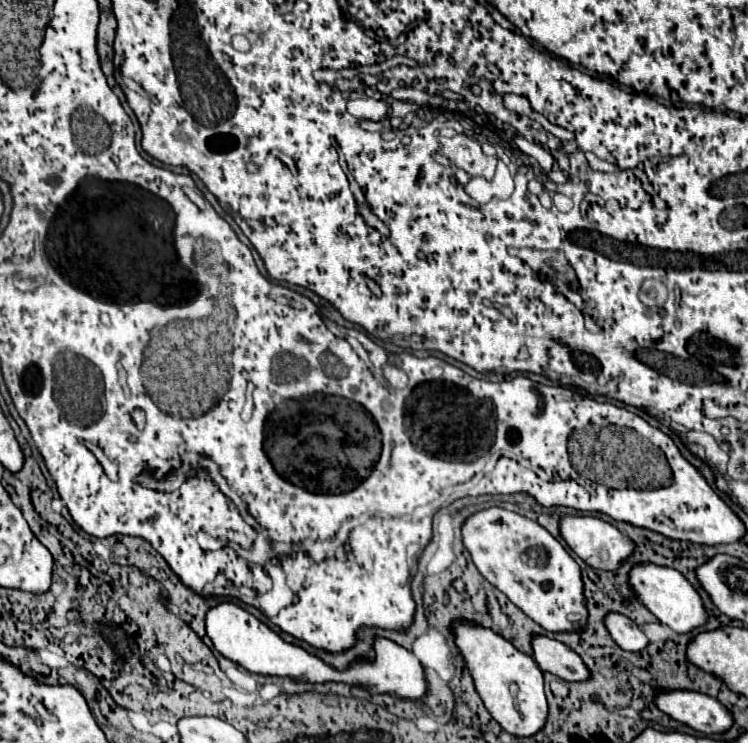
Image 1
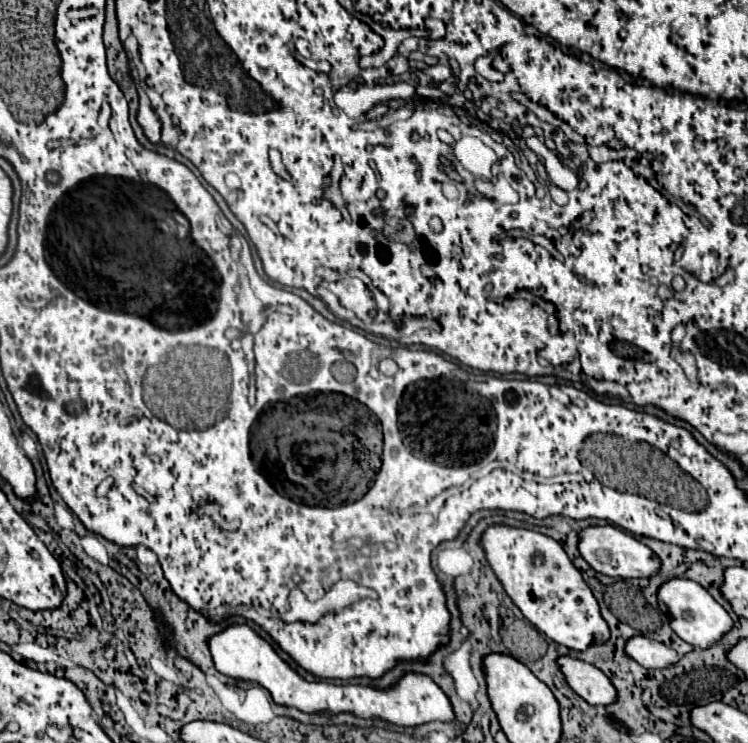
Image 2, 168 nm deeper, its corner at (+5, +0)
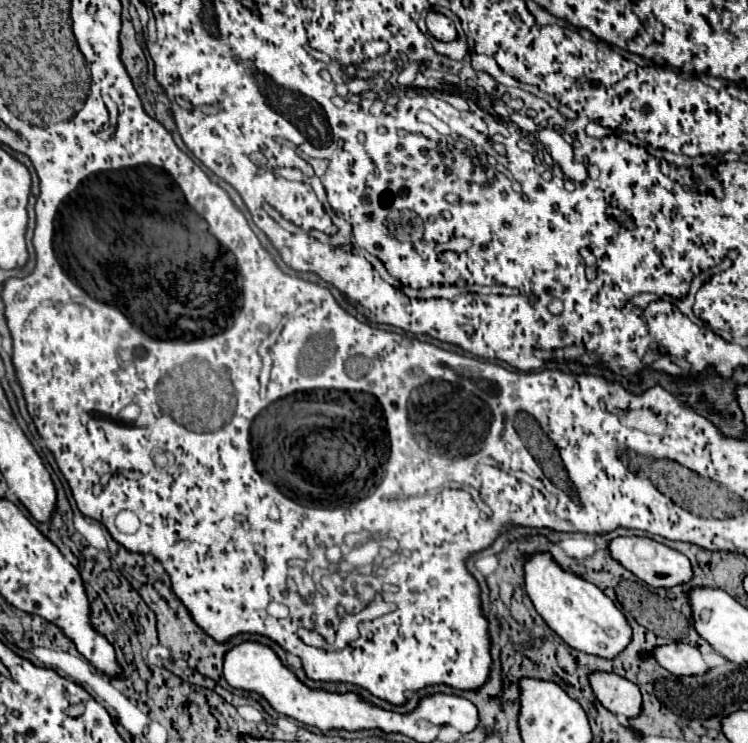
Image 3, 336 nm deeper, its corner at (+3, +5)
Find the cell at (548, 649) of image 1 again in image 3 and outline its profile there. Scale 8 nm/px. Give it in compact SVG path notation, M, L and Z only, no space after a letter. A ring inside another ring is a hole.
M608 672L590 674L590 684L604 708L620 718L636 718L642 710L642 694L634 682Z

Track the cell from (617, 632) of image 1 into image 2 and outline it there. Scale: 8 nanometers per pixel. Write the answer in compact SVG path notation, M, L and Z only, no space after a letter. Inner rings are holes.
M644 635L630 637L626 641L624 651L628 657L632 657L636 663L640 663L646 669L662 669L678 661L678 653L674 649L668 649L666 645Z

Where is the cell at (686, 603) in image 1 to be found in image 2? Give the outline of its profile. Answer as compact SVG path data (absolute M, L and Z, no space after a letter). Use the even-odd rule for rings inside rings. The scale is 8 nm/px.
M674 577L666 583L662 583L656 595L658 595L658 609L668 617L672 631L694 647L702 647L702 649L710 647L726 631L732 629L732 619L730 619L728 611L722 605L718 605L702 585L698 585L690 579Z

